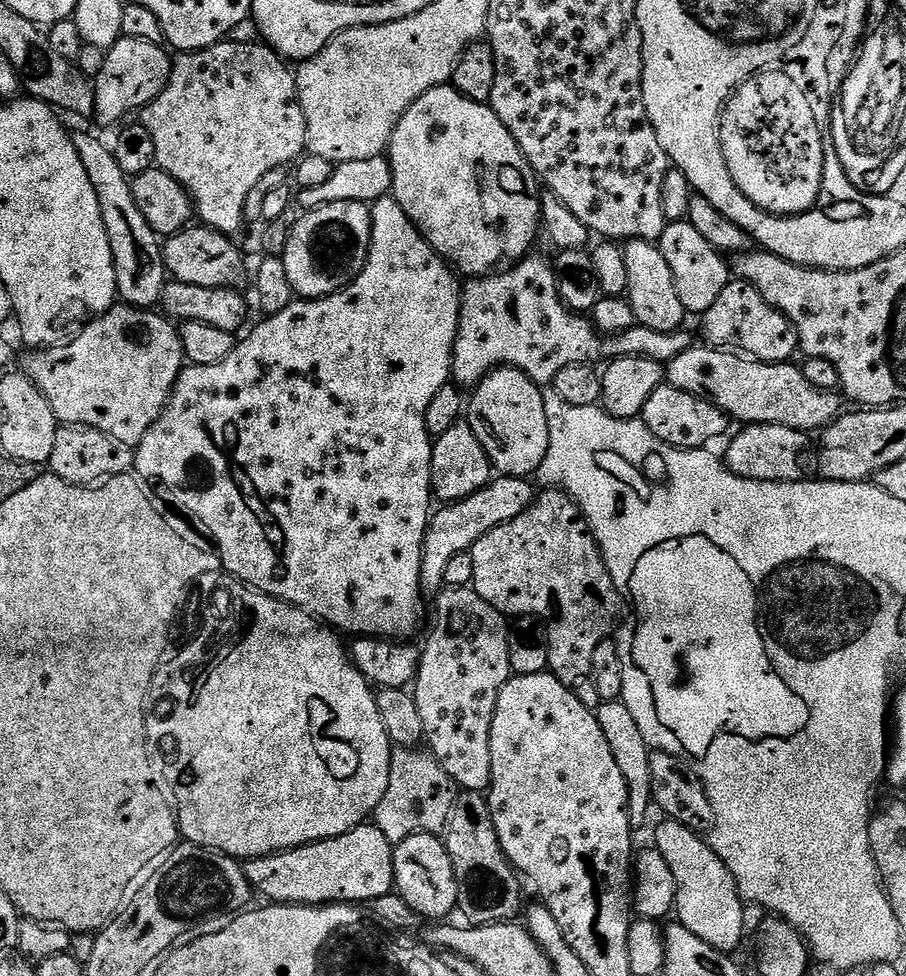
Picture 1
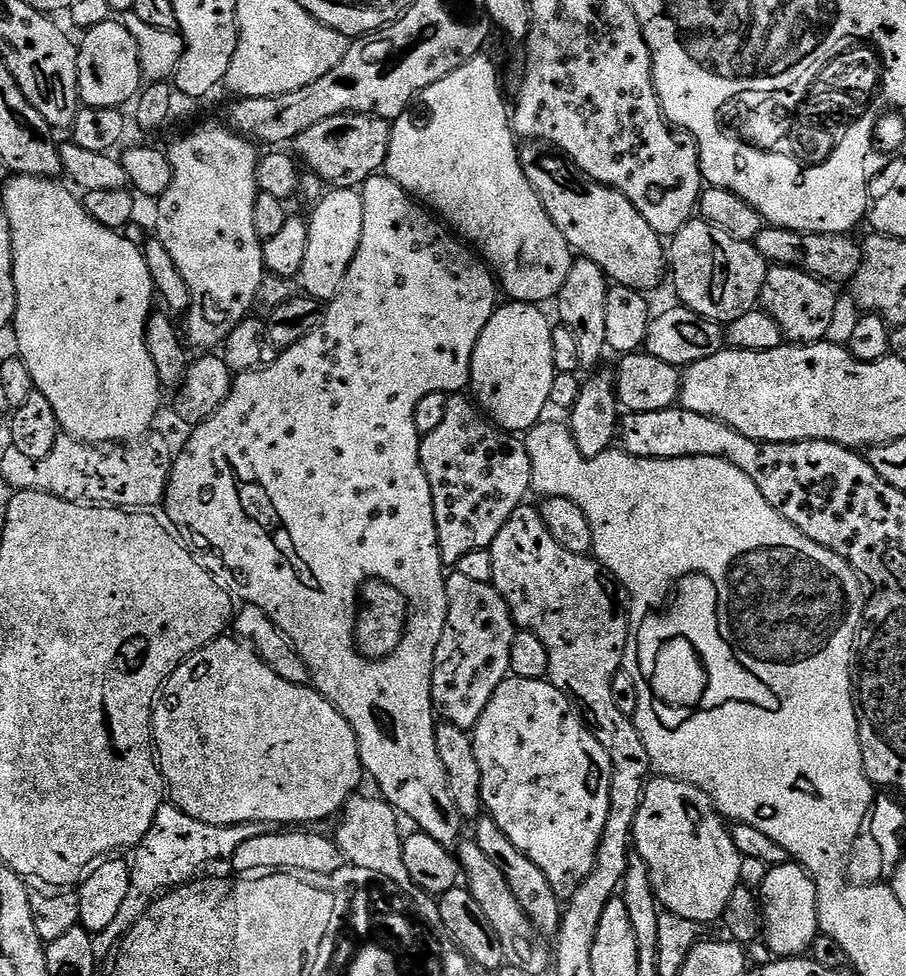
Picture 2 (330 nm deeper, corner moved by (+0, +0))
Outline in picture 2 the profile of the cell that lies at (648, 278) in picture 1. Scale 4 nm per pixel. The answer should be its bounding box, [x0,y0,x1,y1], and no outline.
[519,140,666,294]

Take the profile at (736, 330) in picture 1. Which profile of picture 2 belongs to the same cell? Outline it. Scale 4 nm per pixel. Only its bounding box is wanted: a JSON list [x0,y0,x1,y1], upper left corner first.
[759,267,837,344]

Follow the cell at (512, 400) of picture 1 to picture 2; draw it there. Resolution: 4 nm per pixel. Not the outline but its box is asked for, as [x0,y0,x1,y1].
[471,303,557,434]

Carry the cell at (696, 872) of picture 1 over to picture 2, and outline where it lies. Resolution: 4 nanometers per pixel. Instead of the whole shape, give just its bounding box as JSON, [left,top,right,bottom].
[632,778,746,926]

